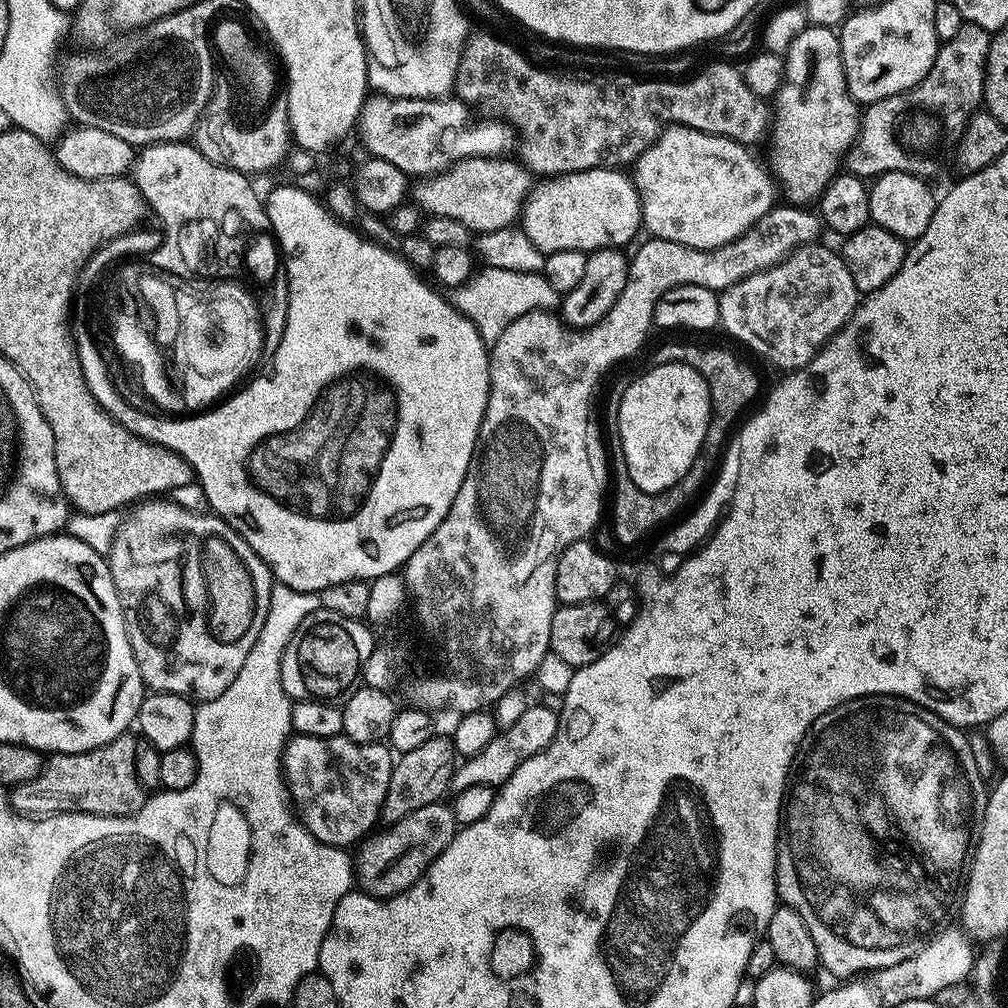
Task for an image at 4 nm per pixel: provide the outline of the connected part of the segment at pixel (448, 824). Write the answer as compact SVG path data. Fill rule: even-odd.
M444 802L422 806L422 810L414 810L406 814L406 818L391 821L384 827L388 828L381 827L359 841L357 852L354 852L355 883L359 891L376 900L388 900L414 886L458 831L451 807Z

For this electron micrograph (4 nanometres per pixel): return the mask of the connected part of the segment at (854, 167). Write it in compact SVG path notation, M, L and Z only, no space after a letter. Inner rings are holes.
M965 23L954 34L954 38L941 43L934 66L910 90L882 98L863 109L860 121L860 135L857 136L852 151L846 157L846 168L853 176L875 178L883 172L905 172L921 178L932 178L936 172L936 160L944 156L944 151L955 149L968 125L968 119L981 107L984 99L984 67L988 61L988 51L992 36L982 26Z

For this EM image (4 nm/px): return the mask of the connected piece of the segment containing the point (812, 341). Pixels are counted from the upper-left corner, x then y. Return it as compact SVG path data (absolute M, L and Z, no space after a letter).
M820 243L803 244L801 248L796 248L792 251L781 264L775 264L773 268L767 268L761 272L750 274L746 278L742 278L742 282L738 282L734 286L730 286L719 293L720 324L722 328L725 328L734 339L741 340L746 347L753 348L758 355L765 356L770 363L777 364L778 367L784 368L783 370L795 370L806 367L819 354L820 349L843 328L845 322L851 318L853 312L856 310L858 293L854 286L854 278L850 278L850 270L846 270L846 262L844 261L843 255L837 249L835 252L834 249L827 248L826 245Z

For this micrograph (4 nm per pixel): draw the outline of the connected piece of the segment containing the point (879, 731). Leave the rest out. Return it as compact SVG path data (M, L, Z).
M863 696L861 700L839 704L812 723L788 773L780 834L776 842L776 895L783 907L793 908L802 922L806 922L806 930L810 930L810 938L814 938L816 959L821 969L824 967L830 975L840 976L836 978L856 978L859 972L872 974L877 968L894 966L918 954L918 950L922 950L922 946L951 921L948 919L957 915L964 899L964 881L980 821L984 818L988 793L985 777L980 776L978 766L974 766L968 736L955 724L947 724L930 710L900 696Z

